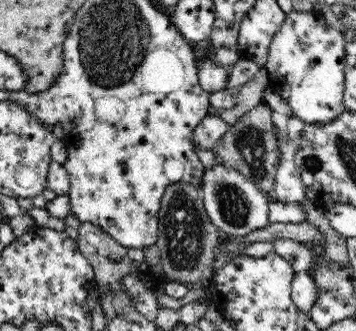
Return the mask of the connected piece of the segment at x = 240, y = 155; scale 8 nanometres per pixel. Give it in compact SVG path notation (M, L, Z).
M268 86L263 91L264 103L259 104L252 110L243 113L236 123L227 127L221 139L217 139L213 152L221 165L231 167L242 173L252 183L255 183L259 190L271 194L274 189L281 152L277 146L277 136L275 136L275 126L277 124L282 131L287 133L287 122L294 114L291 106L283 99L279 93L271 91Z

